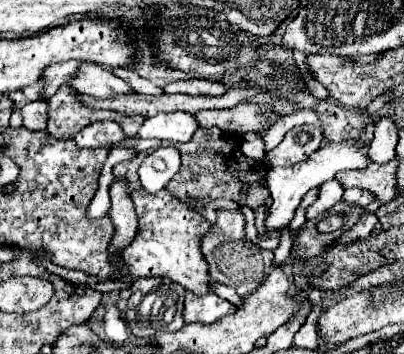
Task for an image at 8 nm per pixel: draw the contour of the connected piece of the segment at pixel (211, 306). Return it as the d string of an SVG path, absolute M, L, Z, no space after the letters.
M187 292L185 296L185 310L183 310L183 318L185 322L201 322L201 324L213 324L217 320L221 320L227 314L233 314L237 310L237 306L233 306L231 302L219 298L217 294L209 294L209 296L195 296L191 292Z

